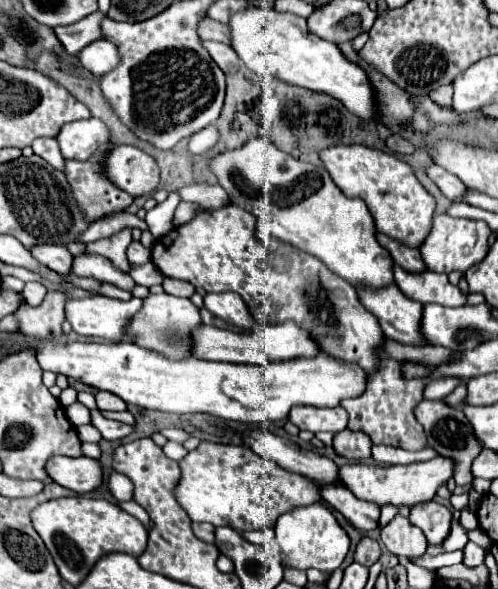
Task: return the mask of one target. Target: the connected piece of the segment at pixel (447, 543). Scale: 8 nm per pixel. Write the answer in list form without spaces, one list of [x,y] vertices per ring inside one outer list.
[[[453,518],[449,536],[440,545],[429,545],[426,553],[437,555],[444,552],[463,549],[468,541],[467,530],[458,520]]]

